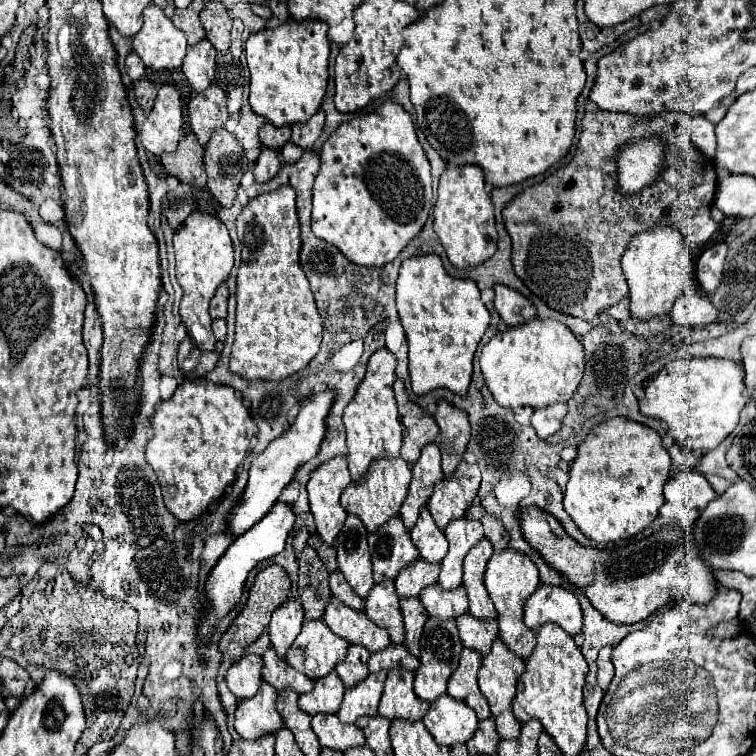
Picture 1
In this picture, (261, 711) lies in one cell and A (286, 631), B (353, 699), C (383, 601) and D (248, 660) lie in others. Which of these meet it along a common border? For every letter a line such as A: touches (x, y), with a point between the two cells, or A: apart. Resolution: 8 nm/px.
A: apart
B: apart
C: apart
D: touches (253, 695)

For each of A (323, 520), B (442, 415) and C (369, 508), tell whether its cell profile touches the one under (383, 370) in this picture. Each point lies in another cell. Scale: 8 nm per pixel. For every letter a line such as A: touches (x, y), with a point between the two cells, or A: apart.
A: touches (348, 468)
B: apart
C: touches (370, 464)

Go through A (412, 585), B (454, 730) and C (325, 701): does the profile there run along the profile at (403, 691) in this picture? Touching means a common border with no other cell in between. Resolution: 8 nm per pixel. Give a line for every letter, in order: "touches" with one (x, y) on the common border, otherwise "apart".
A: apart
B: touches (427, 711)
C: apart

